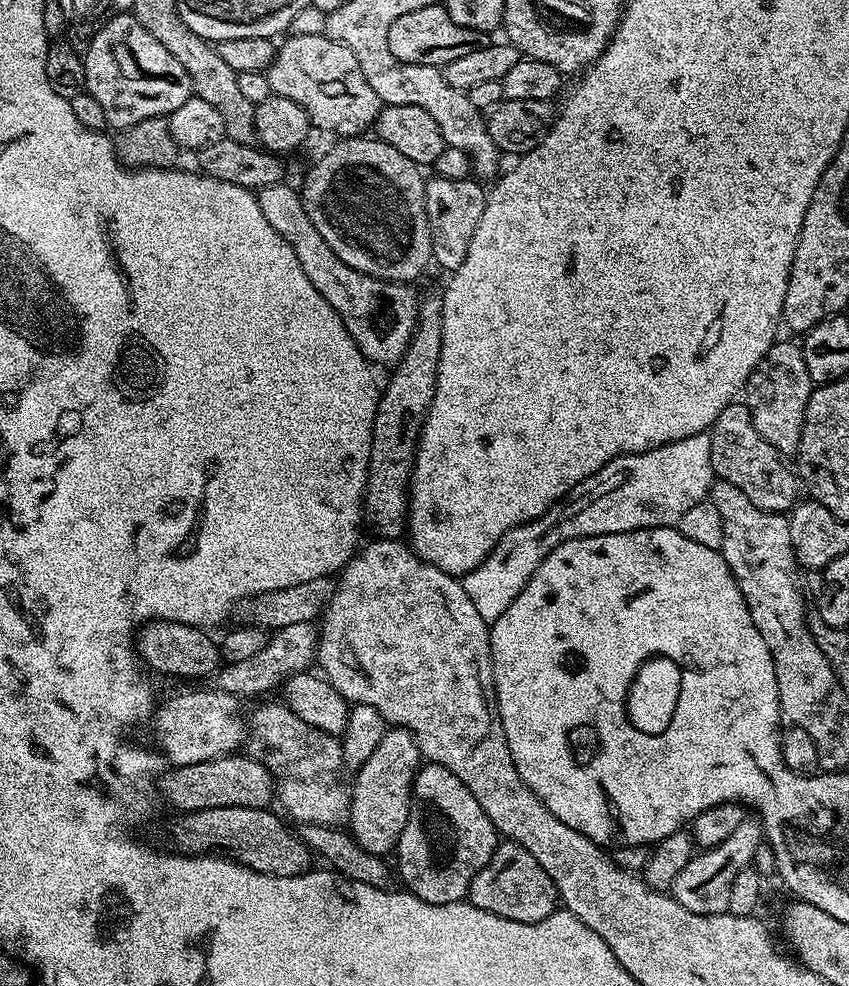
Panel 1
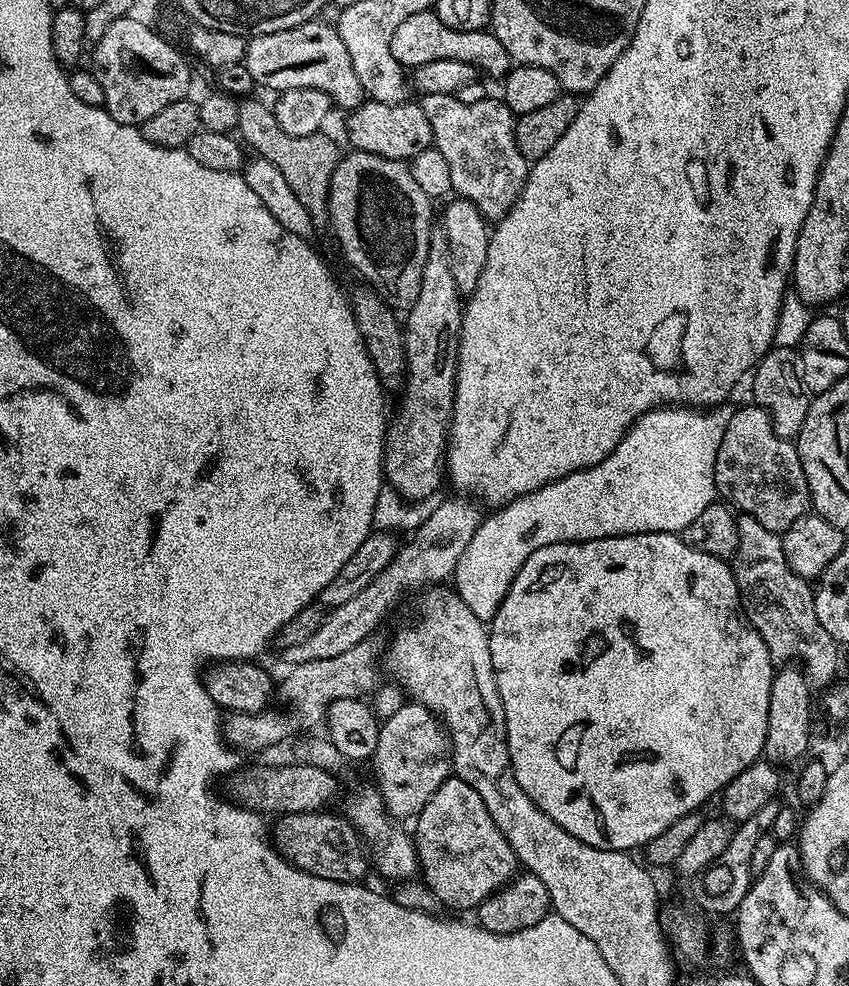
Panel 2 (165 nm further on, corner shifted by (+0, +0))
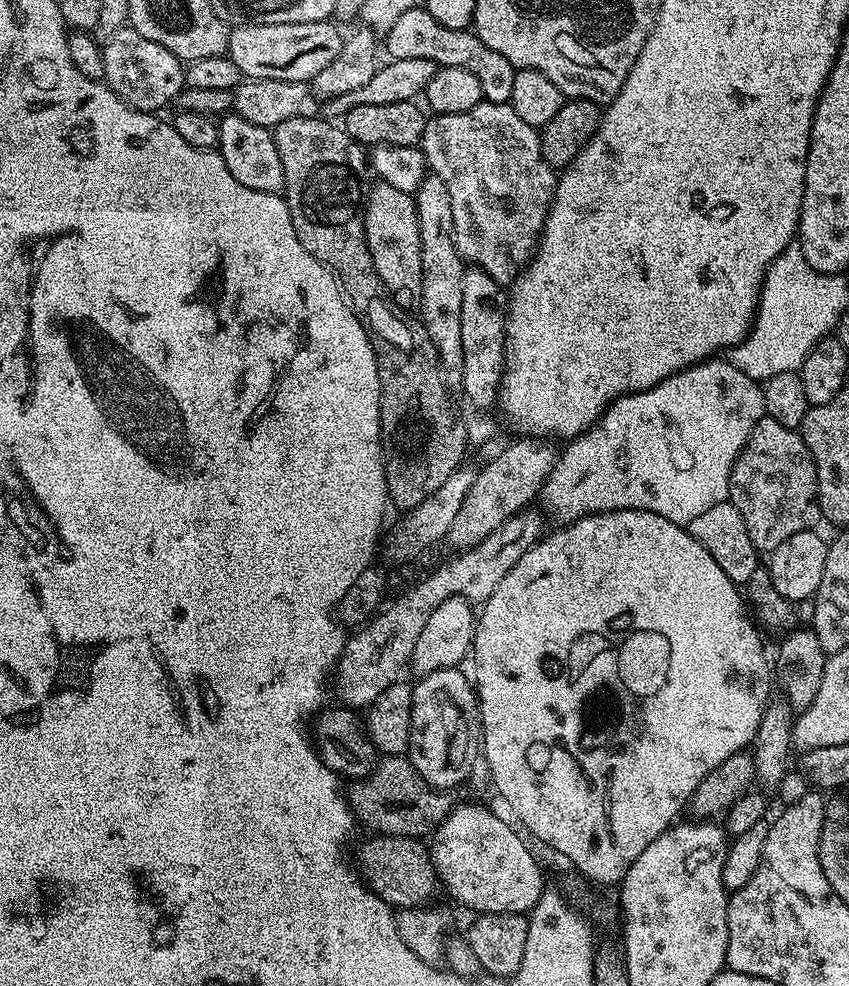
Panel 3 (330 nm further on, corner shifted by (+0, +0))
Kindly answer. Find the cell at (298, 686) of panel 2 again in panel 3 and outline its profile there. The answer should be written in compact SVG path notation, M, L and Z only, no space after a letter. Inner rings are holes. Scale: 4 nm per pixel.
M532 511L519 512L473 548L457 551L453 560L440 565L425 580L418 581L405 596L398 597L392 608L385 607L363 627L353 631L356 632L353 636L351 633L347 637L344 652L334 669L336 692L340 695L341 705L353 710L367 709L391 684L397 683L399 676L396 675L409 667L418 634L422 634L430 614L434 614L442 602L455 596L462 596L476 606L488 601L490 594L498 590L498 582L510 574L510 566L514 566L518 558L522 558L522 554L526 554L526 550L541 539L545 531L543 518Z

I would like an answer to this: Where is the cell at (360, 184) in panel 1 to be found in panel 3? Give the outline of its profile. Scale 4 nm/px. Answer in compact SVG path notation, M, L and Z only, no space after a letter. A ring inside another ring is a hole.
M377 183L375 187L367 193L364 205L366 246L370 250L374 270L378 270L378 278L382 278L384 289L398 307L419 309L422 298L422 238L418 234L418 210L413 193L394 190L394 186L389 184Z

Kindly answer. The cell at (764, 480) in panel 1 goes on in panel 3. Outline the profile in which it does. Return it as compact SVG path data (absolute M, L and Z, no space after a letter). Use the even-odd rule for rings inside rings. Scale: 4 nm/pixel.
M765 414L738 454L728 487L728 499L738 506L738 514L742 514L757 552L770 554L786 538L815 529L822 520L816 493L814 458L799 431L782 426L782 422Z

